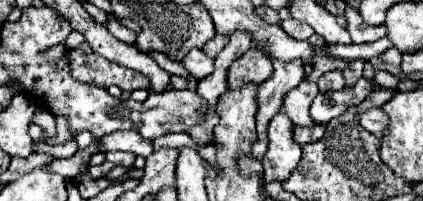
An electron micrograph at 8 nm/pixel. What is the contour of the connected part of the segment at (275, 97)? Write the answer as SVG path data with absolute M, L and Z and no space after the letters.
M299 59L291 63L273 63L273 67L275 67L273 77L257 87L257 113L255 113L257 139L251 145L251 157L259 161L263 159L269 145L267 125L271 117L281 111L283 97L305 79L303 63L299 63Z

